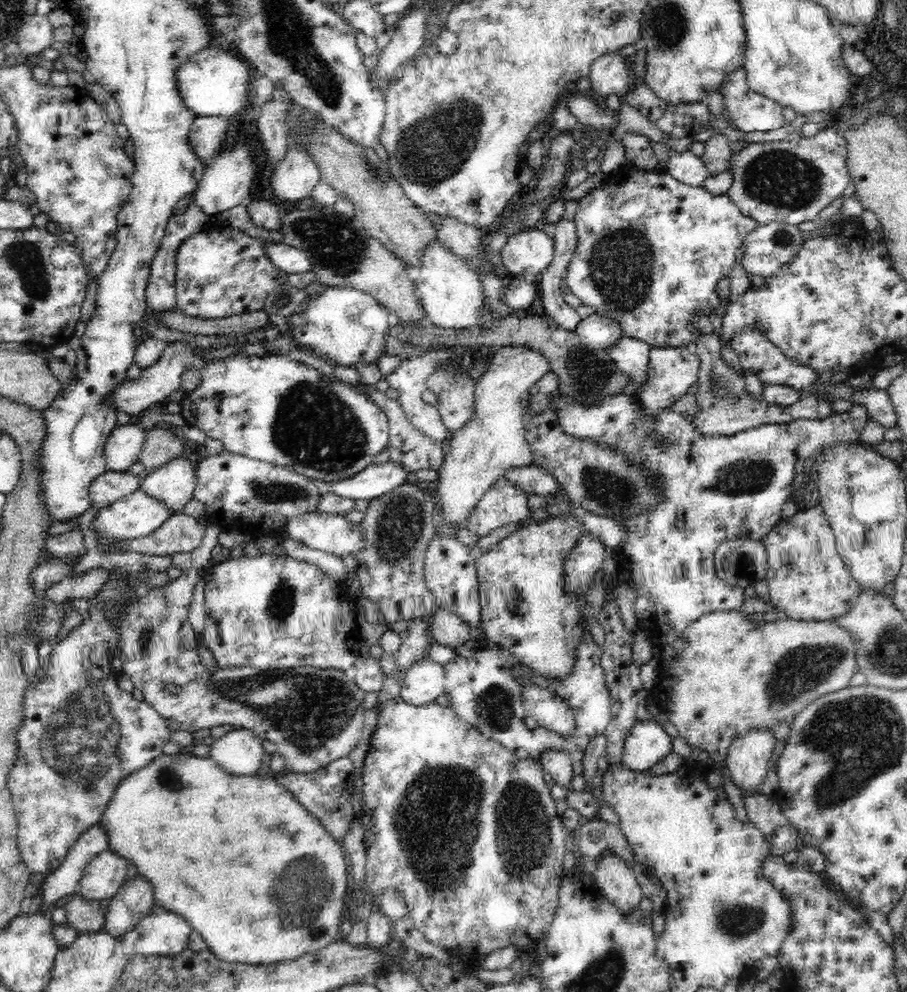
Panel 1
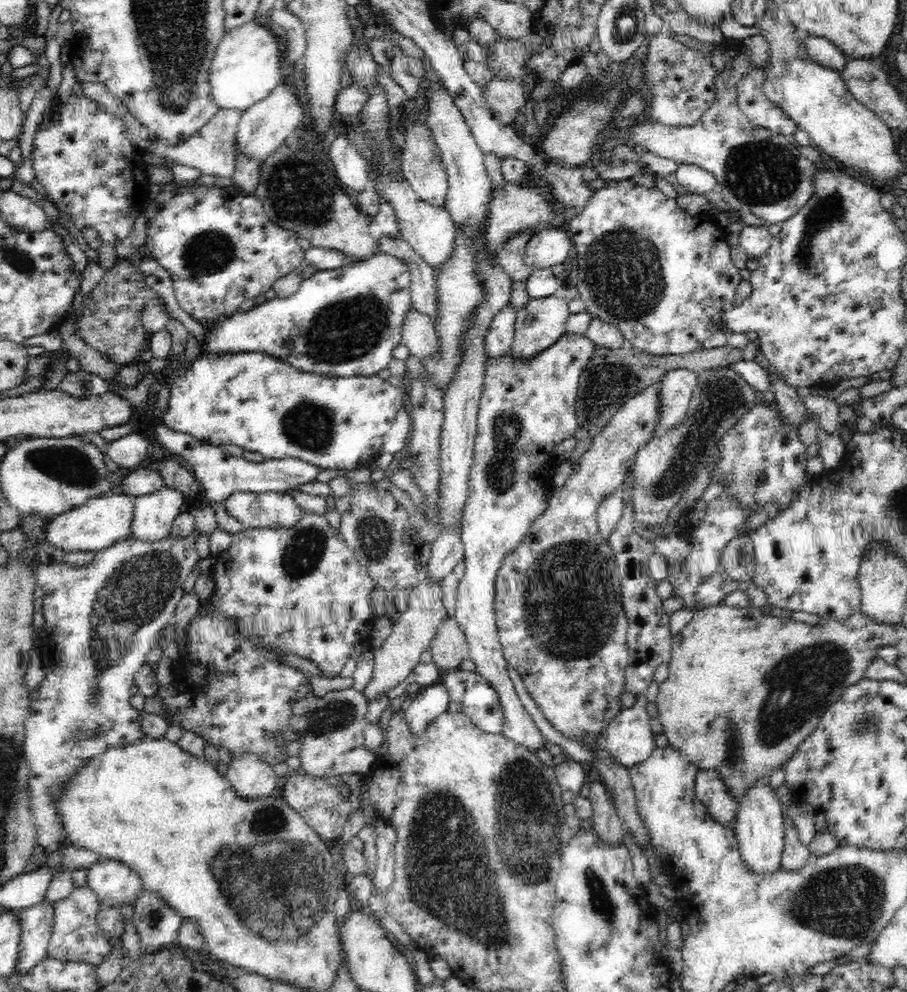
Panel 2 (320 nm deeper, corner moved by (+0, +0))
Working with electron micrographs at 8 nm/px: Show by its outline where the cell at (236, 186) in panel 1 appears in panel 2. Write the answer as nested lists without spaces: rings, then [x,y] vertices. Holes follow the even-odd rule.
[[[282,81],[268,98],[264,98],[262,102],[254,104],[249,110],[246,110],[239,119],[235,148],[241,156],[249,158],[250,161],[258,162],[259,165],[266,161],[266,156],[272,154],[282,143],[286,137],[302,126],[305,120],[306,110],[302,109],[302,100],[294,91],[290,84]]]

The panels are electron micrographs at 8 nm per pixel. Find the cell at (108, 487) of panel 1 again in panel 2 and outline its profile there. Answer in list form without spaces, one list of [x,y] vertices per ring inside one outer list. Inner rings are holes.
[[[147,465],[136,468],[135,470],[127,471],[122,478],[120,485],[117,486],[117,490],[134,498],[156,492],[156,490],[160,490],[162,486],[164,486],[162,475],[156,472],[154,467]]]

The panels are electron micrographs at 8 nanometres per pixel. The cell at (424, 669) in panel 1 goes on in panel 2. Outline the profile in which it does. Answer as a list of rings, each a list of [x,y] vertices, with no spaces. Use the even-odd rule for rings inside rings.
[[[440,681],[428,683],[426,687],[412,695],[411,704],[405,710],[405,719],[412,733],[419,735],[432,719],[449,712],[448,704],[450,704],[448,689]]]

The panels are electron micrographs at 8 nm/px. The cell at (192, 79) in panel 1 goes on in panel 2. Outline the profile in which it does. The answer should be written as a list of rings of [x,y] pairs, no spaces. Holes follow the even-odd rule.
[[[264,19],[247,22],[239,28],[232,29],[215,50],[208,76],[212,101],[219,110],[236,110],[244,112],[254,104],[262,102],[273,93],[274,88],[283,81],[285,72],[285,46],[271,32]]]

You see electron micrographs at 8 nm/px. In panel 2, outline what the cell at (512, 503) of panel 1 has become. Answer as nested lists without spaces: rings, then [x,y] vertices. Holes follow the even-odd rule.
[[[564,333],[549,349],[538,353],[530,362],[513,360],[507,354],[495,359],[487,357],[485,380],[475,423],[473,458],[467,479],[467,498],[461,527],[466,573],[457,588],[457,602],[452,618],[466,635],[469,659],[476,664],[476,672],[486,678],[500,697],[504,713],[504,728],[501,734],[532,752],[538,748],[546,748],[545,744],[548,741],[538,731],[532,716],[522,705],[506,671],[507,660],[503,656],[495,620],[495,578],[508,552],[514,551],[515,547],[519,546],[534,520],[546,511],[549,500],[546,486],[553,480],[553,474],[558,466],[554,463],[556,457],[554,449],[560,442],[573,436],[578,428],[576,417],[578,382],[584,373],[582,370],[592,360],[594,350],[596,344],[586,335]]]

